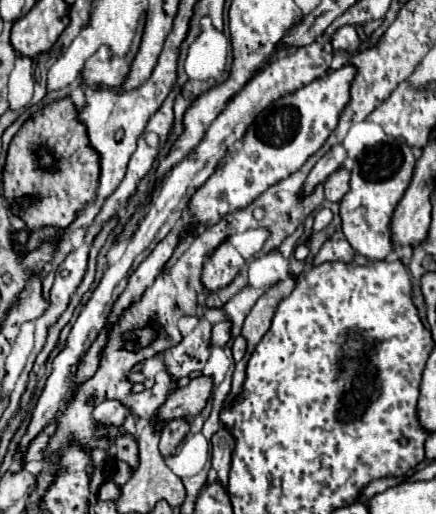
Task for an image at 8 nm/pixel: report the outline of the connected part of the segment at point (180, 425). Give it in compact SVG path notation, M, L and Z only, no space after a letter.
M172 420L164 426L162 436L160 436L160 454L162 458L170 458L178 444L184 440L184 436L188 434L188 422L186 420Z

